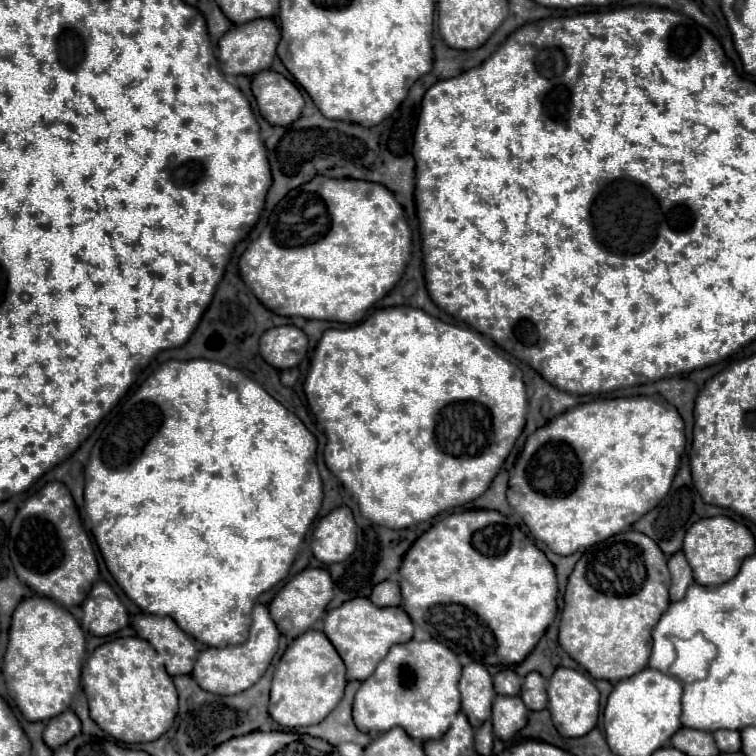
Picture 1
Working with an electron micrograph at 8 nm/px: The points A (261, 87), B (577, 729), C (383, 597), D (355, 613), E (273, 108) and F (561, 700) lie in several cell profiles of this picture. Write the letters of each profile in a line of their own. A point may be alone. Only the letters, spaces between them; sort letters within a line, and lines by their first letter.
A E
B F
C
D

